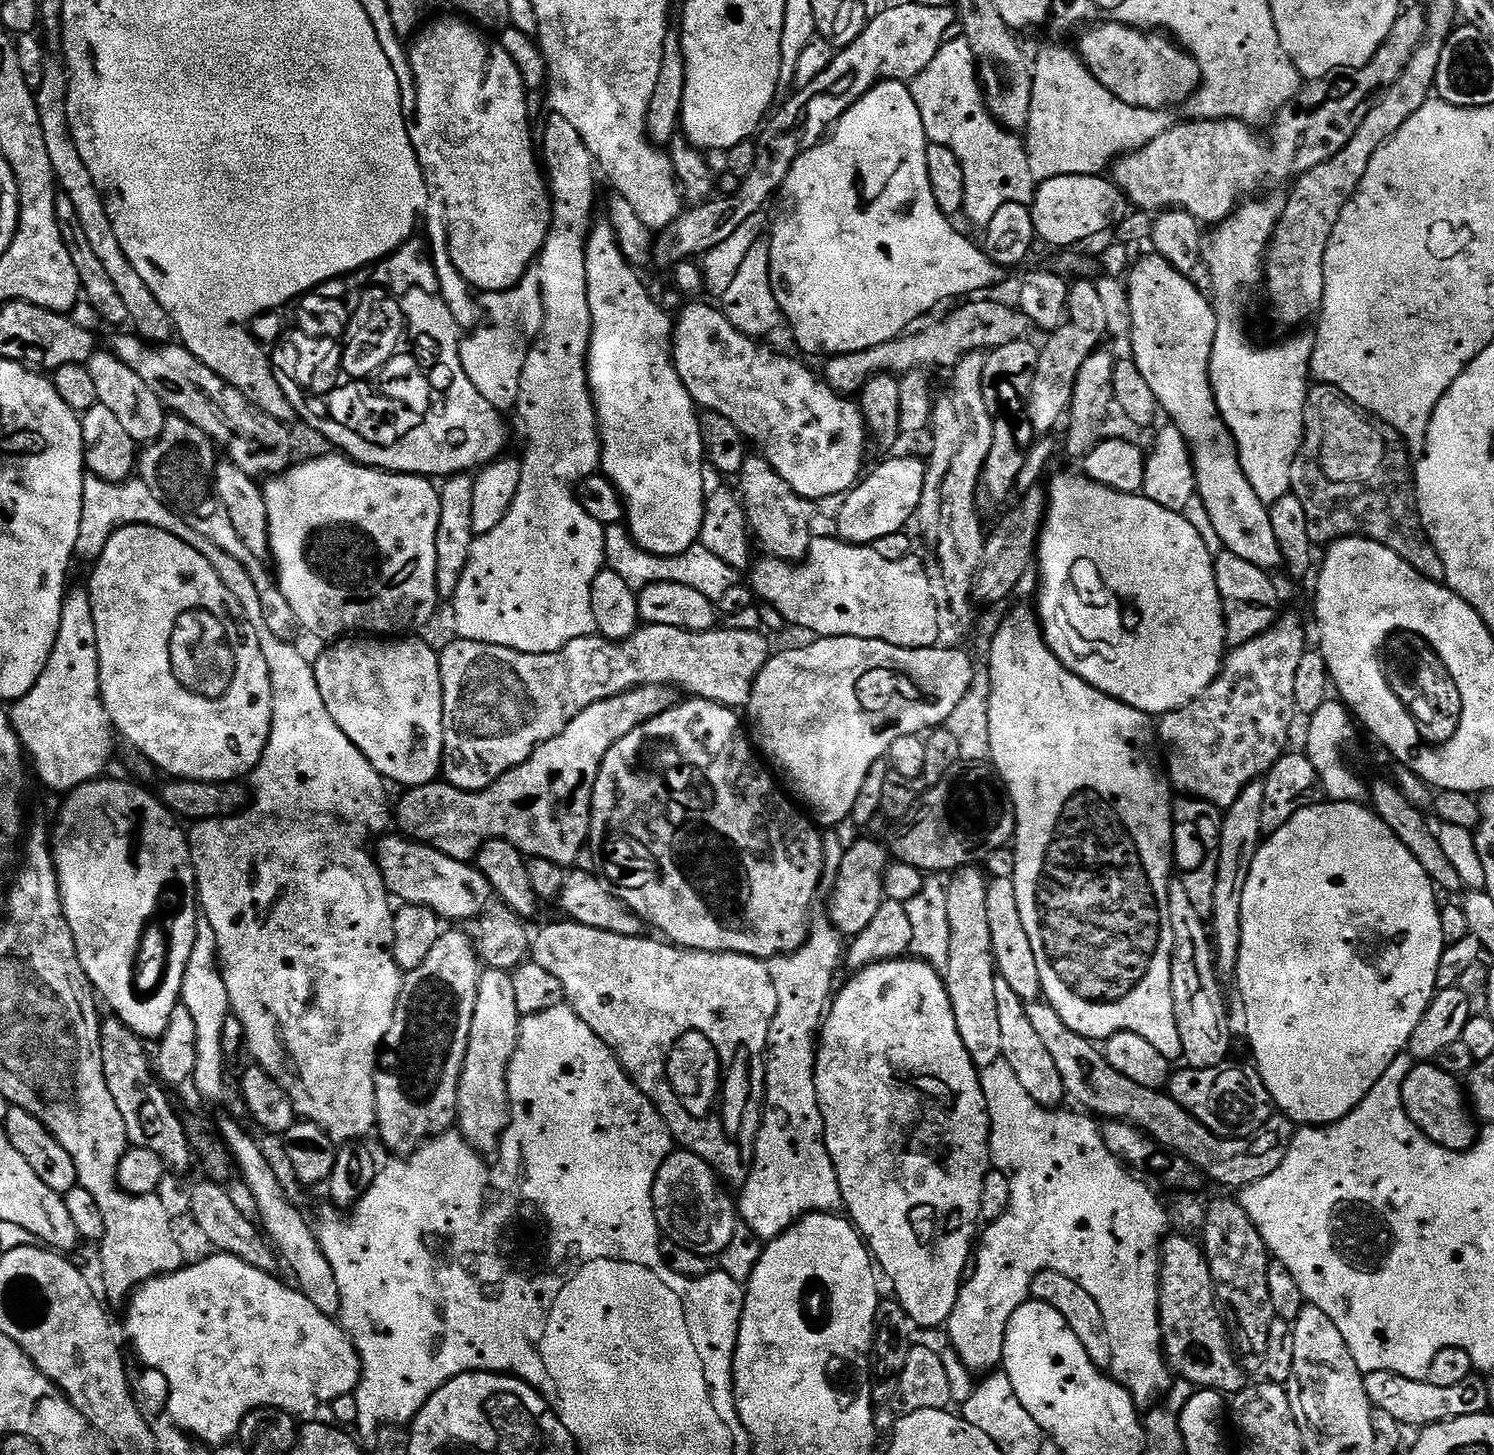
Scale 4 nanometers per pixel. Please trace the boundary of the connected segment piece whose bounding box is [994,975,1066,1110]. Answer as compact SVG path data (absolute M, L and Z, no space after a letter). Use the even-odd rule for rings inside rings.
M997 975L994 982L994 998L998 1002L998 1023L1002 1026L1002 1059L1014 1070L1014 1078L1022 1084L1022 1090L1049 1110L1055 1109L1066 1100L1062 1074L1058 1074L1058 1066L1054 1066L1054 1058L1050 1058L1050 1050L1038 1038L1034 1026L1030 1023L1026 1002L1010 990L1010 982Z

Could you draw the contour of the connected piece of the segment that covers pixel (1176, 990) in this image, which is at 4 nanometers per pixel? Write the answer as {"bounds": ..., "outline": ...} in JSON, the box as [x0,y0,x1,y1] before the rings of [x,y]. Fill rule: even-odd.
{"bounds":[1168,887,1229,1068],"outline":[[[1169,887],[1168,909],[1176,935],[1176,948],[1172,952],[1172,997],[1178,1034],[1182,1038],[1183,1059],[1190,1068],[1218,1068],[1229,1059],[1228,1016],[1220,997],[1220,984],[1216,981],[1218,973],[1210,932],[1194,906],[1190,906],[1184,888]]]}

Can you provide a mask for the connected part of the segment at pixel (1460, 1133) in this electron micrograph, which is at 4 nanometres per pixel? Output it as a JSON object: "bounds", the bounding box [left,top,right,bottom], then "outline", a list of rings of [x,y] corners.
{"bounds":[1400,1062,1478,1152],"outline":[[[1420,1062],[1406,1078],[1400,1096],[1404,1099],[1408,1117],[1416,1123],[1418,1130],[1422,1130],[1422,1134],[1426,1134],[1426,1138],[1451,1152],[1465,1152],[1467,1148],[1475,1146],[1478,1139],[1477,1121],[1470,1111],[1465,1089],[1457,1077],[1446,1074],[1435,1063]]]}

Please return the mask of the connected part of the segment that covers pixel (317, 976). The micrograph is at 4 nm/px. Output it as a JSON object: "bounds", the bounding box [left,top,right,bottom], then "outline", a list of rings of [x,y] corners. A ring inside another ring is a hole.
{"bounds":[75,475,404,1142],"outline":[[[87,475],[84,479],[83,486],[83,504],[82,504],[82,520],[79,522],[78,530],[78,539],[75,543],[76,556],[79,559],[93,561],[99,559],[102,550],[106,546],[106,542],[109,541],[109,538],[120,528],[124,528],[127,525],[146,525],[152,529],[158,529],[164,533],[170,533],[174,535],[178,540],[184,541],[185,544],[190,545],[192,549],[196,550],[204,559],[209,562],[209,564],[214,568],[215,573],[218,574],[218,578],[221,579],[222,584],[226,587],[226,590],[230,594],[234,595],[235,601],[238,602],[239,608],[243,612],[244,620],[247,621],[248,625],[254,634],[258,638],[258,646],[262,646],[262,658],[266,658],[266,666],[270,670],[270,686],[272,687],[272,729],[270,730],[270,738],[268,739],[268,745],[264,748],[264,753],[262,758],[257,762],[256,769],[250,774],[250,783],[251,796],[250,803],[243,810],[230,815],[230,816],[221,816],[218,820],[202,820],[191,825],[190,831],[187,833],[188,837],[188,848],[192,852],[192,864],[196,867],[196,895],[198,897],[199,907],[202,909],[203,919],[210,922],[210,926],[214,930],[214,938],[216,939],[216,954],[218,957],[218,967],[224,977],[226,982],[226,994],[228,995],[228,1007],[230,1009],[231,1015],[234,1015],[238,1018],[238,1022],[242,1022],[242,1030],[244,1031],[244,1042],[248,1045],[248,1054],[249,1057],[254,1061],[255,1067],[261,1068],[262,1071],[267,1074],[270,1079],[275,1080],[276,1085],[284,1091],[284,1095],[288,1097],[288,1101],[291,1102],[292,1108],[296,1111],[297,1117],[301,1120],[309,1120],[310,1122],[316,1124],[320,1128],[323,1128],[325,1132],[328,1133],[328,1137],[331,1138],[334,1142],[360,1142],[365,1138],[364,1135],[369,1131],[370,1133],[376,1127],[376,1077],[375,1072],[378,1067],[378,1055],[382,1050],[382,1045],[384,1042],[384,1035],[390,1030],[392,1025],[392,1015],[396,1009],[396,1003],[400,997],[400,991],[404,985],[404,976],[402,975],[399,966],[396,965],[396,959],[392,957],[392,918],[394,915],[393,905],[388,905],[388,900],[390,901],[390,893],[387,886],[384,884],[384,879],[380,873],[379,866],[376,865],[373,853],[368,852],[364,847],[368,844],[368,839],[372,835],[375,837],[377,834],[383,833],[384,828],[387,824],[390,824],[390,800],[388,804],[388,792],[384,787],[386,787],[386,781],[384,777],[380,776],[374,770],[374,766],[370,766],[370,762],[362,754],[362,750],[358,750],[358,746],[354,746],[354,742],[350,742],[350,738],[346,738],[346,734],[342,734],[342,730],[338,730],[338,722],[334,722],[334,718],[330,718],[330,710],[326,710],[326,702],[322,702],[322,694],[318,694],[318,682],[316,681],[316,670],[311,659],[307,660],[298,649],[295,648],[295,643],[282,640],[278,638],[270,630],[270,626],[266,626],[267,615],[264,612],[264,607],[262,606],[261,596],[258,594],[258,590],[254,582],[251,581],[250,576],[245,570],[245,567],[242,566],[236,558],[231,558],[230,555],[226,554],[224,550],[220,547],[215,546],[208,538],[202,536],[192,527],[190,527],[182,518],[178,518],[173,511],[170,511],[169,508],[162,502],[158,500],[151,493],[150,488],[146,486],[144,480],[139,478],[130,478],[122,484],[108,483],[105,480],[97,478],[94,475]]]}

